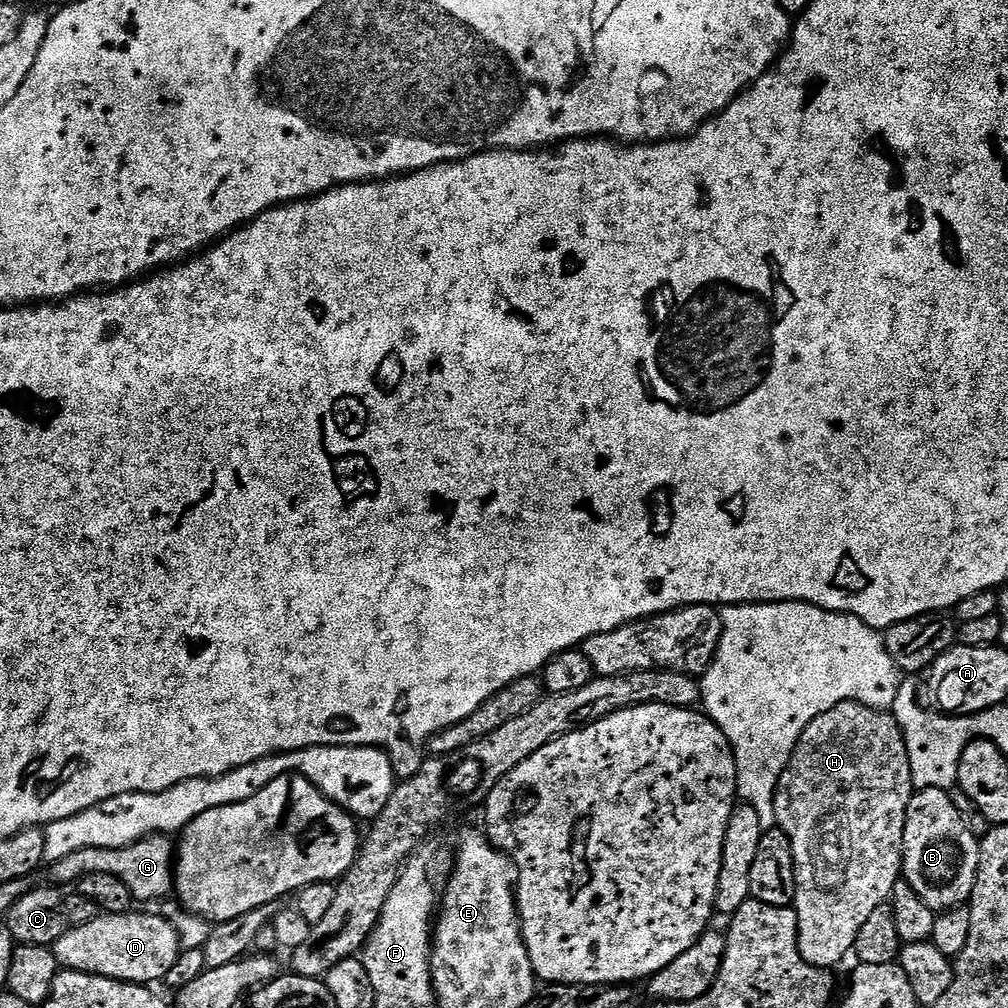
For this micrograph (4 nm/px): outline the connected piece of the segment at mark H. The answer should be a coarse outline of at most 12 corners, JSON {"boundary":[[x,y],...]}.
{"boundary":[[847,700],[774,798],[798,946],[835,969],[902,878],[891,711]]}

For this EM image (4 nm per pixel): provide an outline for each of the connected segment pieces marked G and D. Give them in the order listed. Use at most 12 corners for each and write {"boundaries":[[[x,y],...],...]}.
{"boundaries":[[[147,836],[125,848],[74,850],[51,883],[114,874],[133,901],[174,892],[174,844]],[[110,912],[51,945],[61,969],[155,985],[180,936],[148,912]]]}

